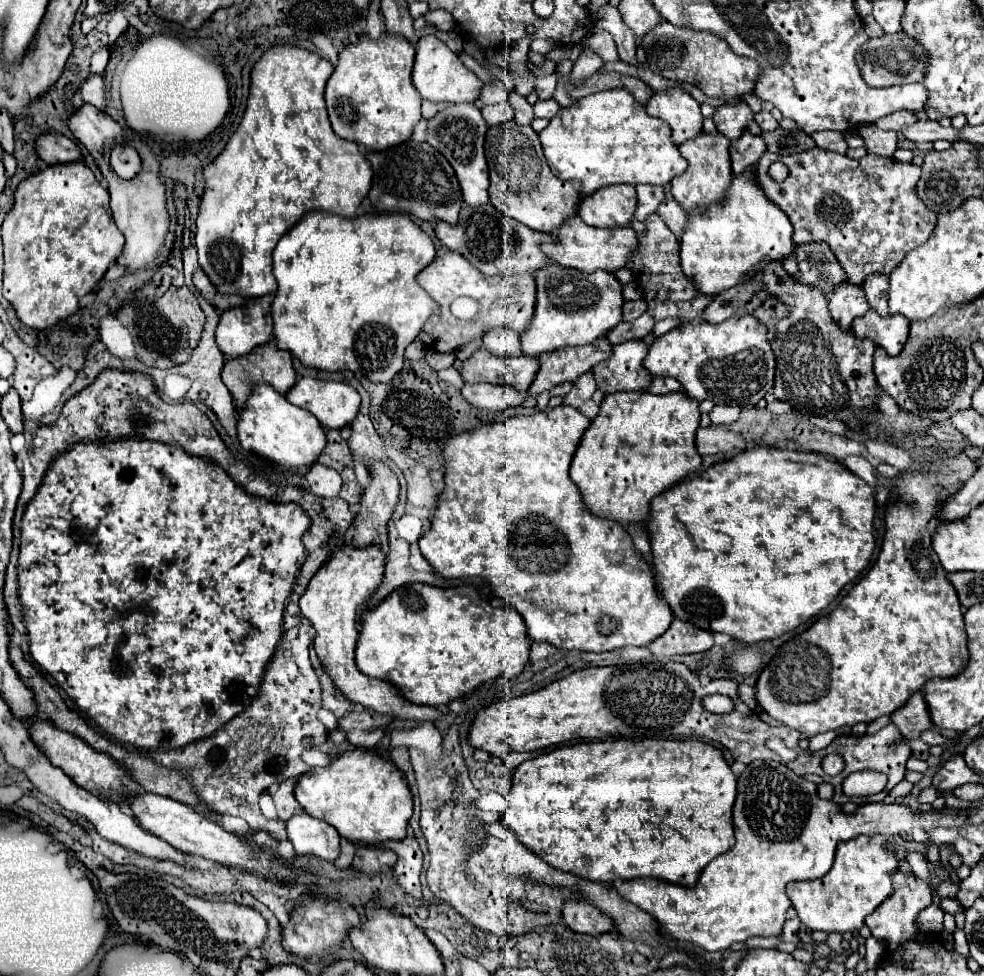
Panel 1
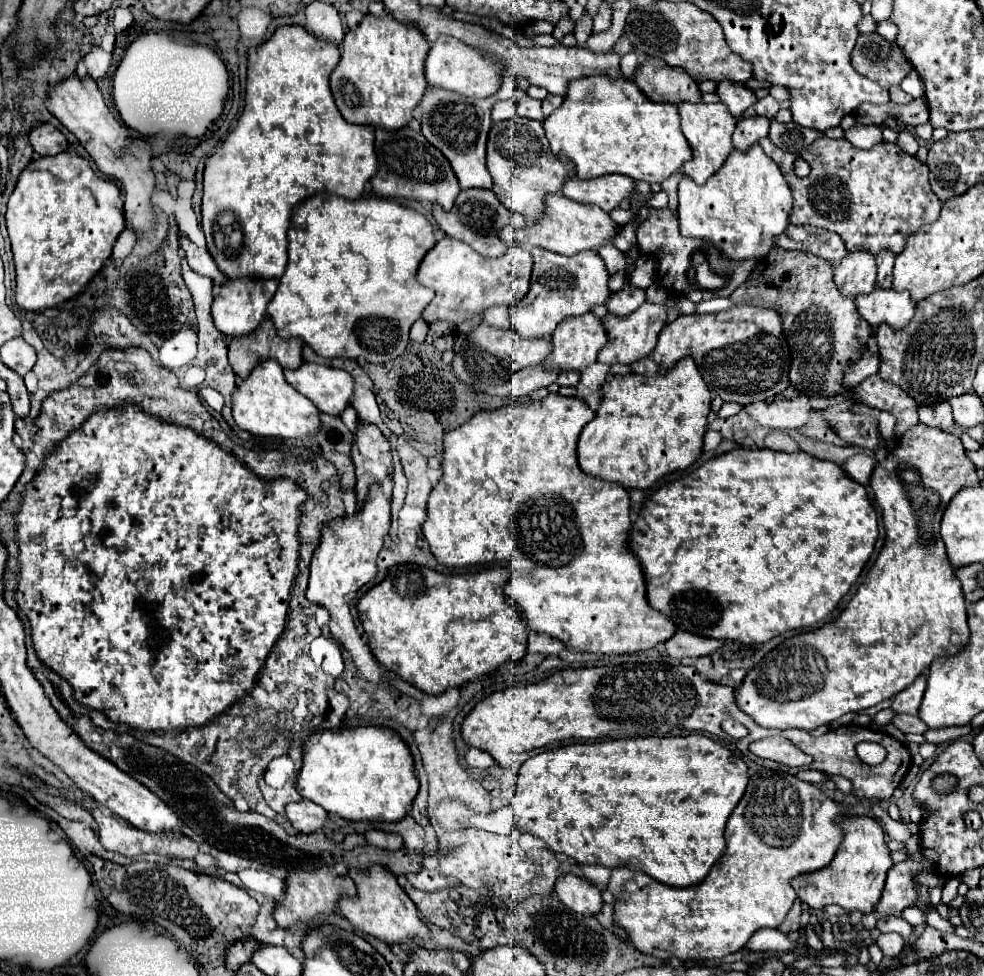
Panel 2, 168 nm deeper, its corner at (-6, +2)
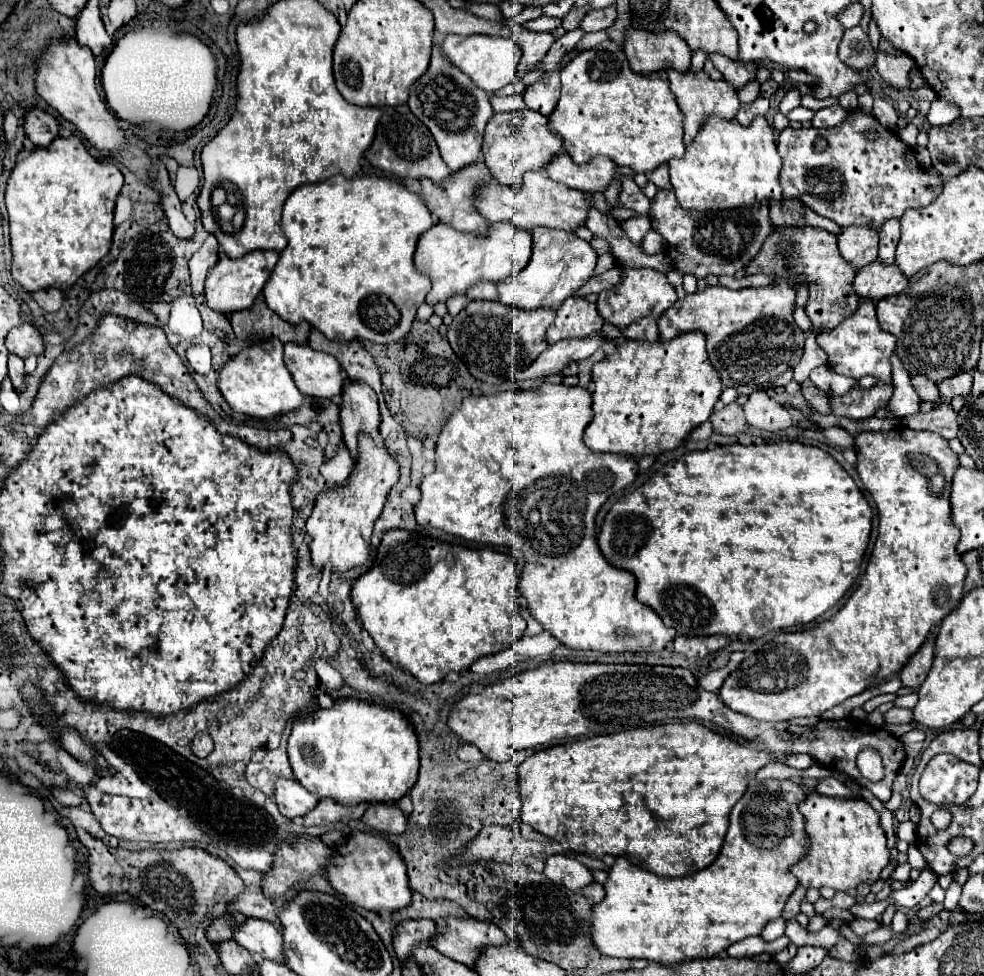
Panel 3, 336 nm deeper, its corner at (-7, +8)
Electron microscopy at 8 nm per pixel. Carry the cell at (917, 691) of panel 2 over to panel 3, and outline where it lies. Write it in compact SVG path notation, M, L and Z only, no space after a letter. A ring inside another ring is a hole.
M932 638L922 646L922 652L918 652L918 656L910 658L910 664L906 664L906 668L900 672L900 680L904 688L912 688L918 690L922 686L922 682L926 680L930 666L932 666L932 658L934 658L934 646L932 646Z

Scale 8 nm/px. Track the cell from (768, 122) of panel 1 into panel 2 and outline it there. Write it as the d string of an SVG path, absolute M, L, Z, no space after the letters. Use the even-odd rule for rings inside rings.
M769 94L765 98L761 98L757 104L755 104L755 110L759 116L767 116L767 118L773 118L779 110L779 102Z

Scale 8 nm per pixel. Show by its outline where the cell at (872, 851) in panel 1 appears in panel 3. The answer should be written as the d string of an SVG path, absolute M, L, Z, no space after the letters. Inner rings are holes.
M808 792L802 804L806 832L810 836L810 852L790 868L804 888L832 888L836 892L856 890L858 884L874 884L880 872L890 862L886 834L880 826L878 812L866 800L830 798L818 792Z

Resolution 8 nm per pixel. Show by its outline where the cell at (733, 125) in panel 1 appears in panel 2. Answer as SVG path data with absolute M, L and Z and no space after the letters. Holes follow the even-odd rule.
M721 80L717 82L717 94L721 98L723 104L727 104L729 112L735 118L741 118L741 114L757 102L757 96L753 90L749 90L745 84L741 82L729 82L729 80Z

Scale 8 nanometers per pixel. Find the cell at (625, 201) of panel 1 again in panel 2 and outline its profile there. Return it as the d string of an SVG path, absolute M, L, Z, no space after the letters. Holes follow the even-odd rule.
M605 174L601 178L567 178L561 192L581 204L597 204L601 210L611 212L619 208L621 200L633 192L633 178L621 174Z

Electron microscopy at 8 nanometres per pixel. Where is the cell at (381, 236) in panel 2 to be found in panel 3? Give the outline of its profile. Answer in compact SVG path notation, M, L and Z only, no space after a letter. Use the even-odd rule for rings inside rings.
M336 174L324 182L302 184L288 196L282 210L282 234L288 246L264 286L266 304L290 324L306 320L332 342L398 342L410 332L416 310L432 288L412 262L418 238L430 226L434 220L422 198L388 178L356 176L346 180Z

